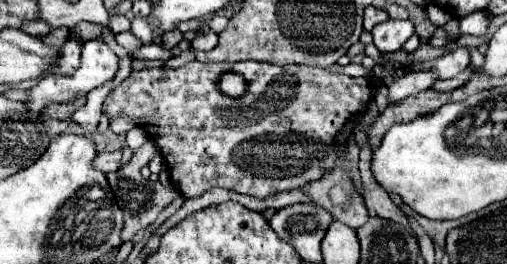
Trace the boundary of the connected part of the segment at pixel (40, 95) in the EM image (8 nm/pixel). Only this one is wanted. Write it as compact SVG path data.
M86 41L84 47L82 47L82 65L80 65L80 69L70 77L48 75L46 79L42 79L36 87L30 89L30 101L26 103L28 109L32 113L42 113L42 109L48 103L70 103L78 95L88 95L88 91L100 87L102 83L110 81L116 75L118 61L120 61L118 55L106 43L102 43L102 41Z

